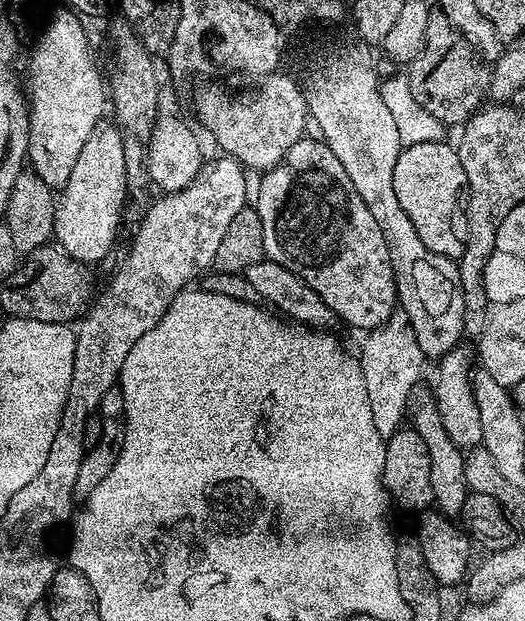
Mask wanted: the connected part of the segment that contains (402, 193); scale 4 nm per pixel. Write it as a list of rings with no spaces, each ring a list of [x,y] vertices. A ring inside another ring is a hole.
[[[444,140],[403,146],[393,170],[393,192],[413,222],[417,236],[430,252],[458,260],[467,247],[467,215],[461,201],[467,188],[467,177],[458,149],[452,143],[450,146],[449,142]]]

